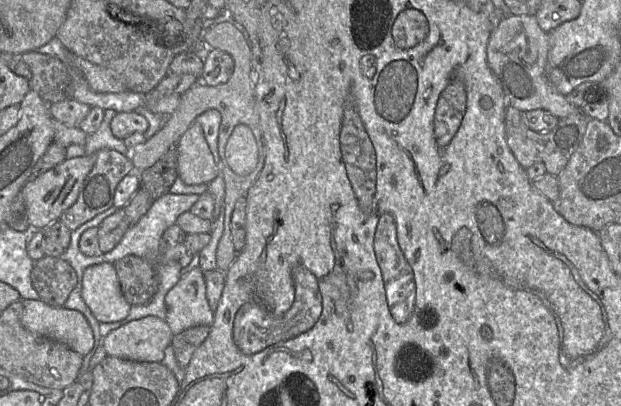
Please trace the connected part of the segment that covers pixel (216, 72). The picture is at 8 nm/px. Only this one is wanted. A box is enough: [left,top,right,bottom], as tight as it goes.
[198,49,234,86]

